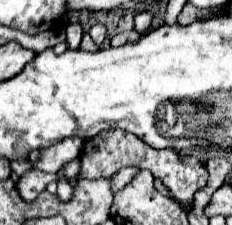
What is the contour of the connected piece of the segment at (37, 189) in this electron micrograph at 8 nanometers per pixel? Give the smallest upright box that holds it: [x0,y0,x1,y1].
[16,169,58,201]

